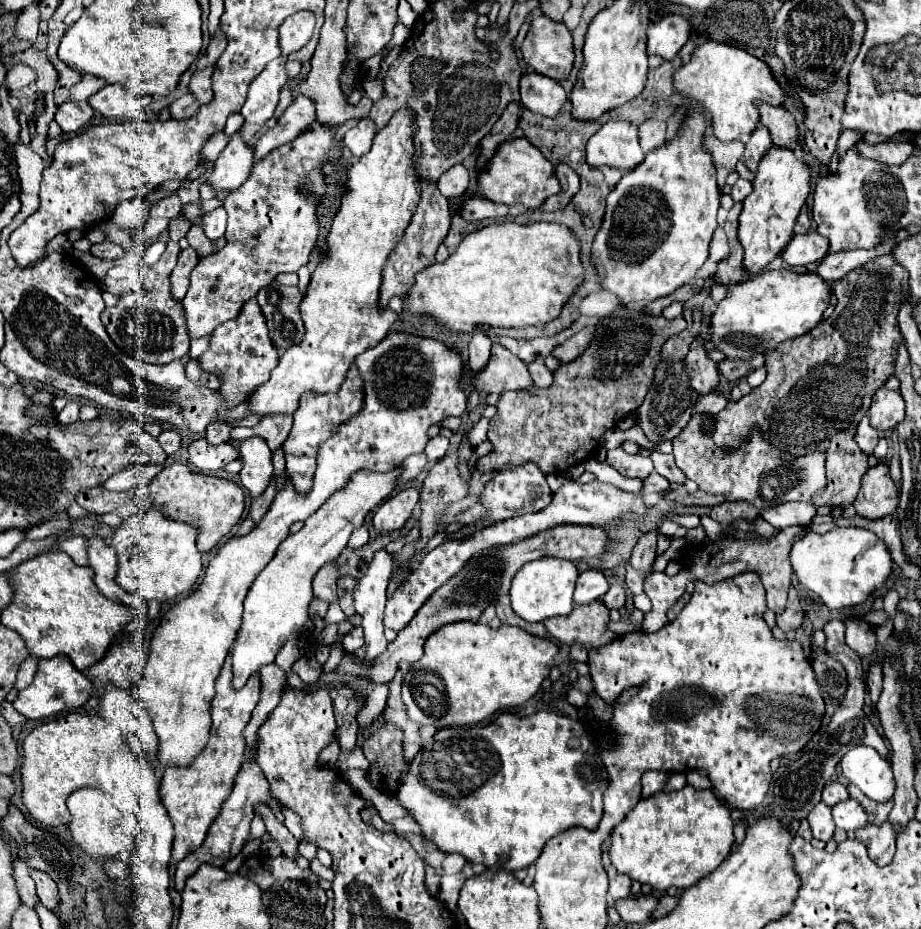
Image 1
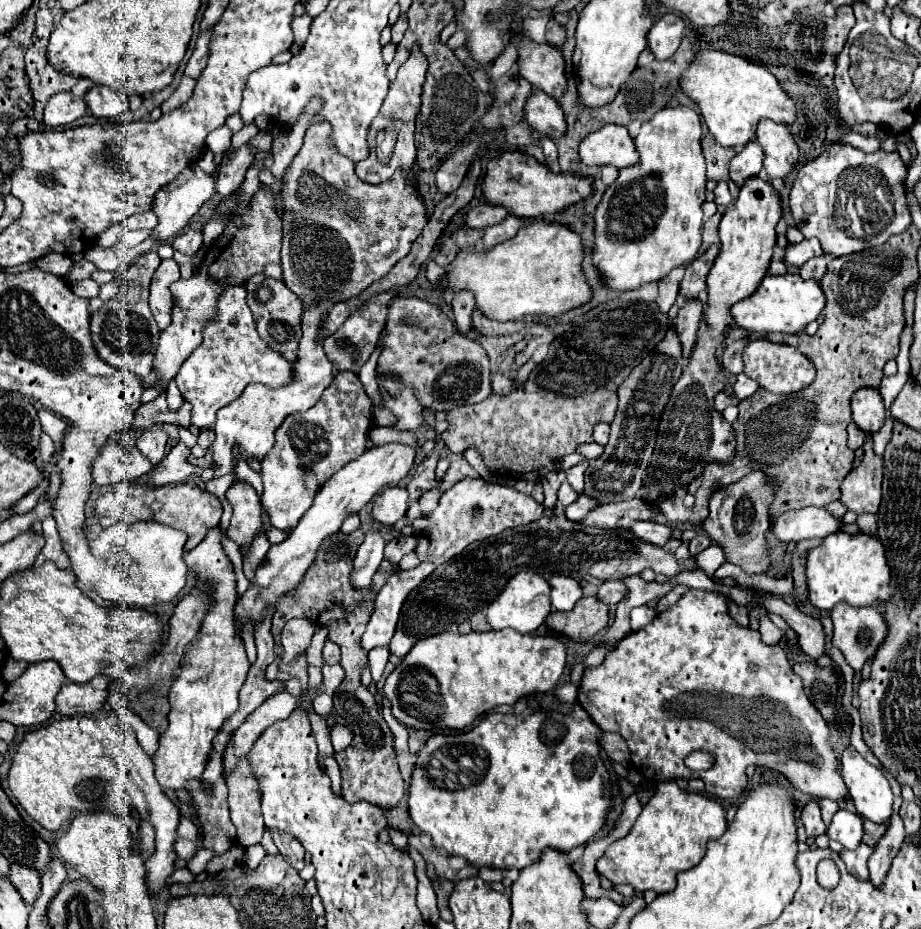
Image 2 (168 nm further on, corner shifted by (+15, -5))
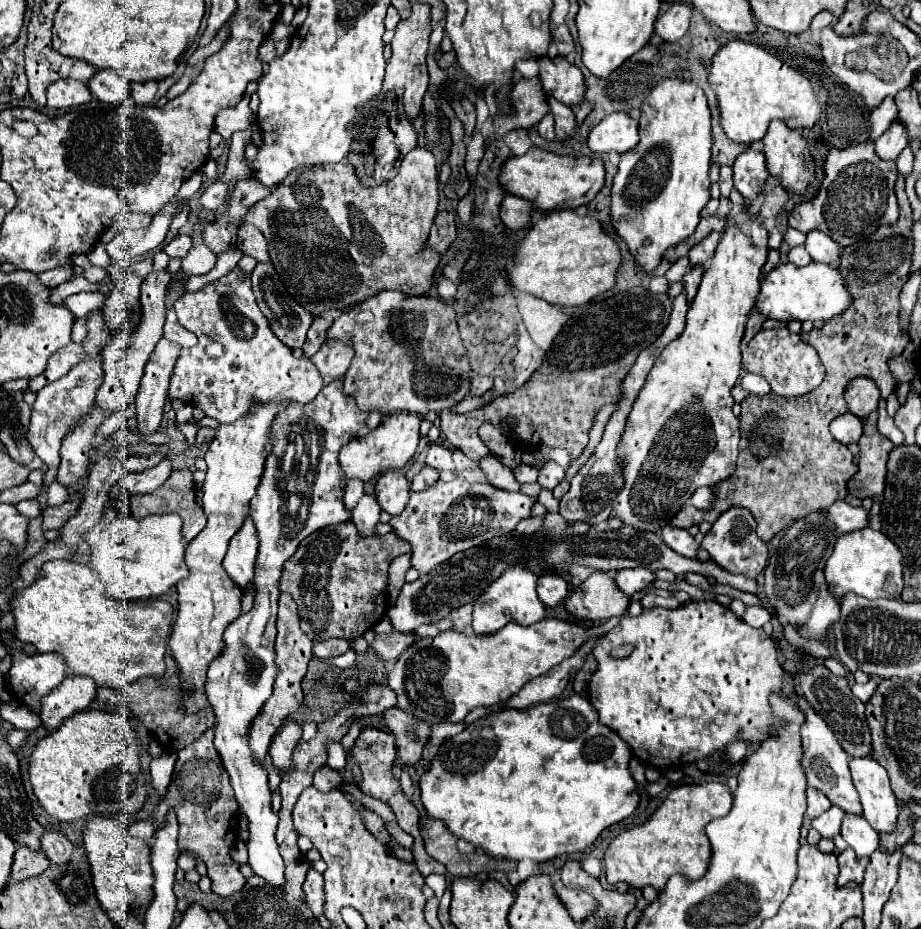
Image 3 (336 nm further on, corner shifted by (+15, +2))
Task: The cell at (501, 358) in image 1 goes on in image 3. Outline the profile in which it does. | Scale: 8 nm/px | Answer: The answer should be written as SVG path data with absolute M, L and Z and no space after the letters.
M380 291L368 301L344 311L326 331L326 339L350 343L354 359L344 375L344 395L350 395L366 413L410 411L426 415L458 405L470 389L464 345L458 335L456 313L442 299L404 297L398 291Z

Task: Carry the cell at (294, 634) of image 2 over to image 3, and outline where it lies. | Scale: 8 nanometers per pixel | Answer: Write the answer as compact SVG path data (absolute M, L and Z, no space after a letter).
M280 593L278 599L278 619L276 619L276 667L278 667L278 675L274 681L274 691L270 695L270 699L264 703L262 711L258 713L258 717L254 719L248 737L250 737L250 747L256 753L256 759L264 759L268 753L268 745L274 737L274 733L284 725L284 721L296 713L302 707L302 677L306 675L306 667L308 661L312 659L312 639L300 629L298 623L298 611L296 611L296 603L292 601L292 597L288 597L286 593Z

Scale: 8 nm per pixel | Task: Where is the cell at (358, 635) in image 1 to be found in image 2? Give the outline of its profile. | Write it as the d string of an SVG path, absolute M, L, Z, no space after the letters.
M326 640L324 650L322 650L322 656L324 656L324 662L326 664L338 664L340 662L340 646L334 644L332 640Z

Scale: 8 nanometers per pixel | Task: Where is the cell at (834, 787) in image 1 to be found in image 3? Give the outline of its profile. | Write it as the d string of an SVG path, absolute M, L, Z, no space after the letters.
M830 807L826 813L812 819L812 827L820 833L820 837L834 841L834 837L840 833L842 819L844 819L844 811L838 807Z

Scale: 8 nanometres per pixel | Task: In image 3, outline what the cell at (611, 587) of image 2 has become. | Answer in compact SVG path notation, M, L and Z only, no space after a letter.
M622 569L616 573L616 585L626 595L634 595L642 589L646 589L650 583L656 581L656 573L650 569Z

